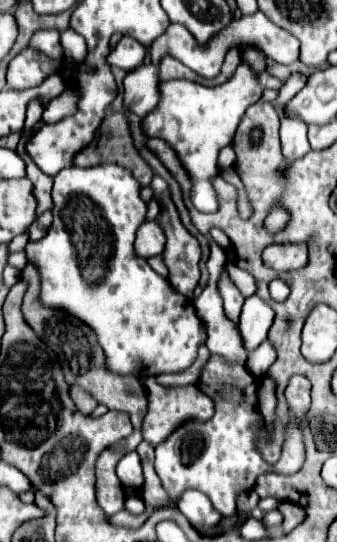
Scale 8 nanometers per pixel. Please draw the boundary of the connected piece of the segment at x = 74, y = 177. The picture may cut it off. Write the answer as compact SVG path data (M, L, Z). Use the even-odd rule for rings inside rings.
M114 163L96 165L96 167L88 167L88 169L68 167L68 169L60 171L60 173L54 177L52 199L54 199L54 207L52 207L54 223L52 223L48 235L46 235L42 241L28 243L28 247L26 247L28 259L34 261L34 263L38 265L38 269L40 269L40 277L42 277L42 299L44 299L44 303L46 303L46 305L52 305L52 307L68 309L68 313L72 313L72 315L84 319L88 325L92 325L92 329L96 329L100 347L104 349L106 365L108 365L108 369L112 369L114 373L120 373L120 375L132 373L132 375L138 375L138 377L156 377L156 375L160 375L160 373L176 373L176 371L180 371L180 369L188 369L188 365L192 365L194 359L196 359L198 345L206 341L204 325L202 325L202 321L196 317L196 311L194 311L194 307L188 303L188 299L186 299L186 297L180 297L180 293L176 293L166 279L162 279L160 275L156 275L156 273L152 271L152 267L148 265L146 259L140 259L140 257L134 255L132 241L134 241L134 237L136 237L138 227L146 221L148 205L146 205L146 201L142 201L142 197L140 197L140 183L134 179L132 171L126 169L126 167L114 165ZM80 233L90 233L90 239L78 237Z

